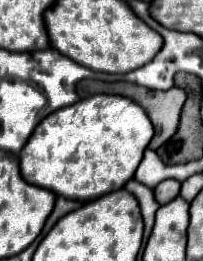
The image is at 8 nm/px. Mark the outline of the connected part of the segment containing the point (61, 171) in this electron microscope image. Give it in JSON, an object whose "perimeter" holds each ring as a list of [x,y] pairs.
{"perimeter":[[[92,95],[50,113],[20,151],[22,177],[30,185],[70,199],[96,199],[122,189],[134,177],[154,127],[140,105],[120,95]]]}

